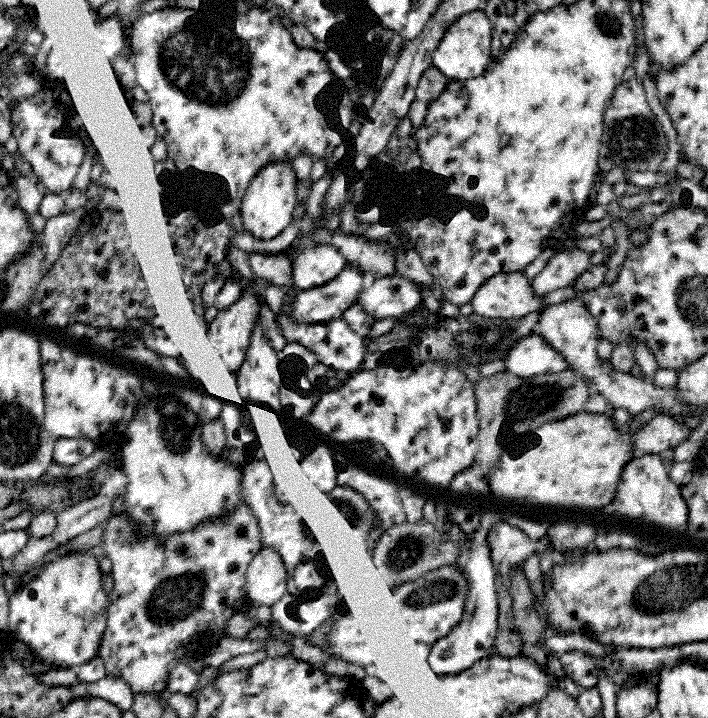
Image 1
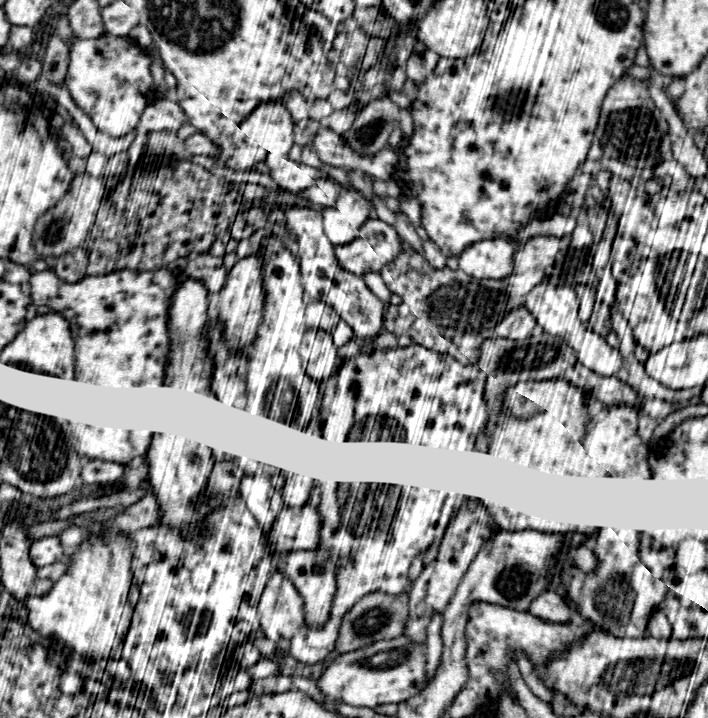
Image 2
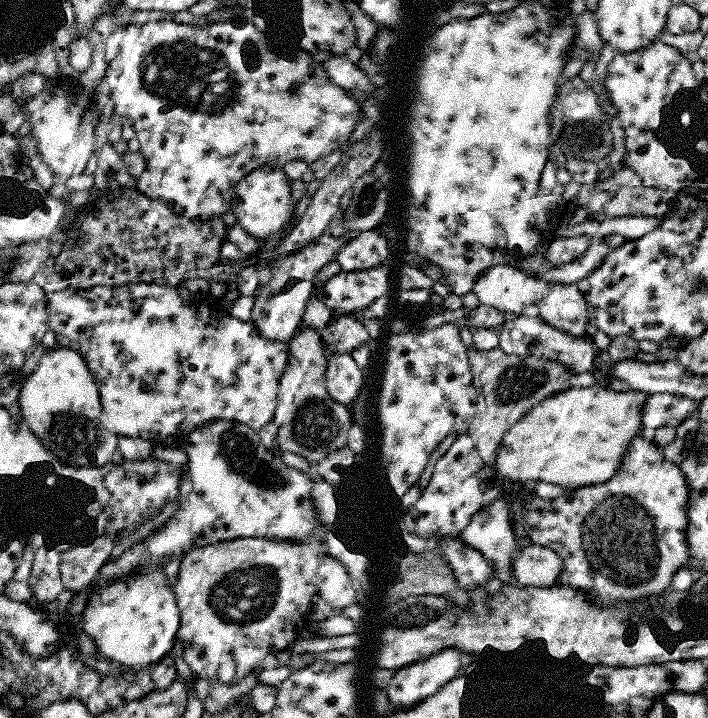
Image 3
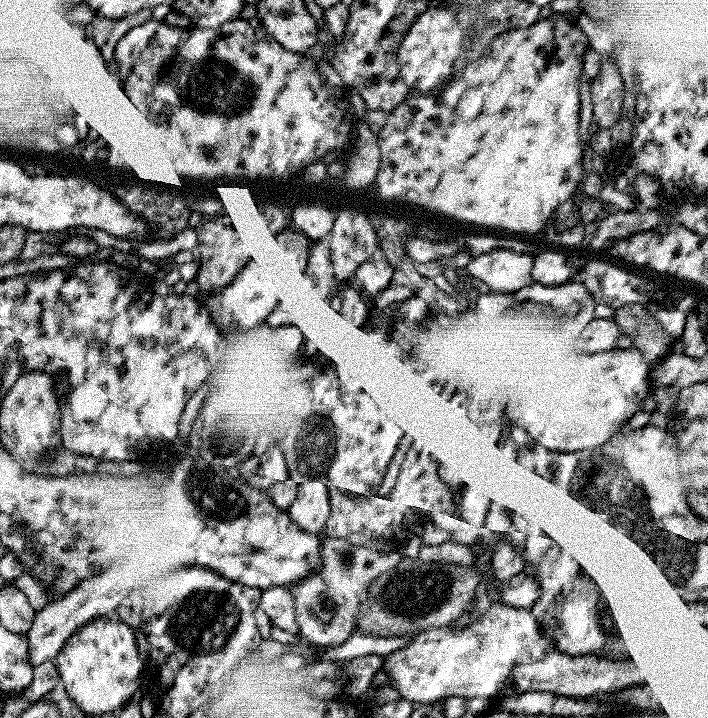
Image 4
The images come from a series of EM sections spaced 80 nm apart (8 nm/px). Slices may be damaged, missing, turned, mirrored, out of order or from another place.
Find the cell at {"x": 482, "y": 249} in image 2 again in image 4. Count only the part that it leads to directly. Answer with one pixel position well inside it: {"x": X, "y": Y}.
{"x": 506, "y": 273}

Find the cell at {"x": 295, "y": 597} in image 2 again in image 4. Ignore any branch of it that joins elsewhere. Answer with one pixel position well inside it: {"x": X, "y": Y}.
{"x": 278, "y": 604}

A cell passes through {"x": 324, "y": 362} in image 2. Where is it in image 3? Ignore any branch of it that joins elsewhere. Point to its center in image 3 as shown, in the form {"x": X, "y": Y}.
{"x": 345, "y": 378}

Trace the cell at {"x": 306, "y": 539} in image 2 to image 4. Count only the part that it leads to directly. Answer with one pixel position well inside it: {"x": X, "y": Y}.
{"x": 312, "y": 509}

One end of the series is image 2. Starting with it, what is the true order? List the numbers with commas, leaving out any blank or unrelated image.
2, 1, 3, 4

